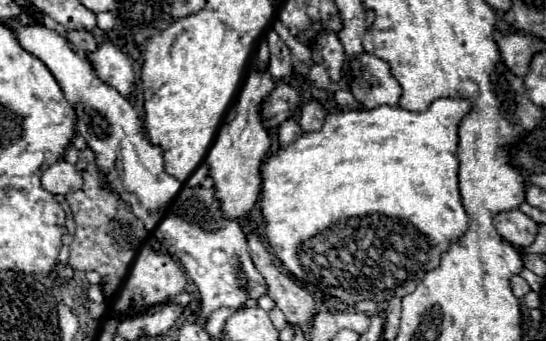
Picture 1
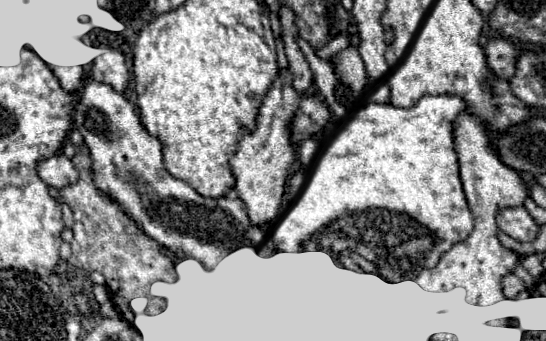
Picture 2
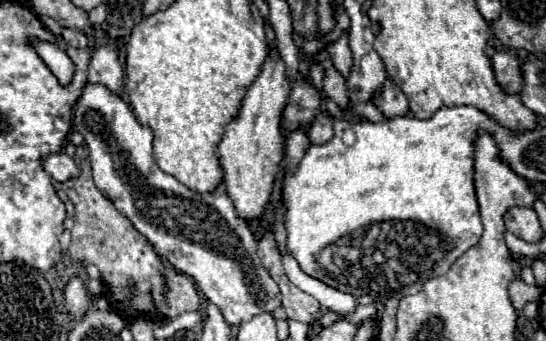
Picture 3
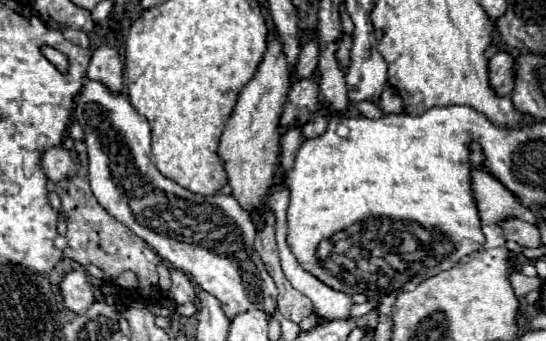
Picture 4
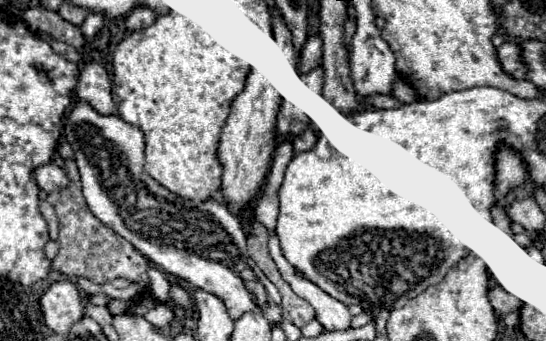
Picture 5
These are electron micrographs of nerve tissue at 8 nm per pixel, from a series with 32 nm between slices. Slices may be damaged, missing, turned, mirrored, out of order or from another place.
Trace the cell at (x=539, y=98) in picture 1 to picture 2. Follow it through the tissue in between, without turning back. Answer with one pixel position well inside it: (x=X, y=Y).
(x=540, y=82)

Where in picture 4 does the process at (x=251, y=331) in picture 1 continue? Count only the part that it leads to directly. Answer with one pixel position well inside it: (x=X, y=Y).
(x=248, y=335)

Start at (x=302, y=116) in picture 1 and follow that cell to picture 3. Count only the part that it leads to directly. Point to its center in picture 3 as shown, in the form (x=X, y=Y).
(x=323, y=129)

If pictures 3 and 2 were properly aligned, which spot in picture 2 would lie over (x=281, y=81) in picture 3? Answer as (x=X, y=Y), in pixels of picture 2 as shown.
(x=292, y=91)

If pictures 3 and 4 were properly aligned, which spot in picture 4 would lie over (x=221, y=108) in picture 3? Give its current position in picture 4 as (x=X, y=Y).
(x=218, y=108)

